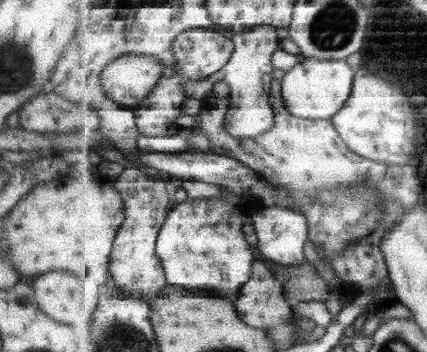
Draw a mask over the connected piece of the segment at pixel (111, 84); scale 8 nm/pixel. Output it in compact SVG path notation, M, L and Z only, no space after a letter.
M149 54L121 55L105 67L102 84L109 99L125 108L136 108L164 78L165 63Z

